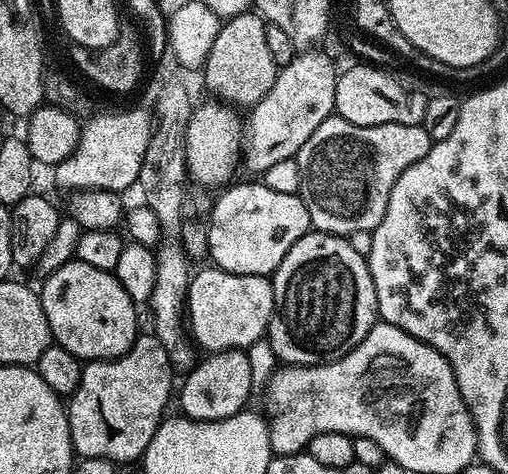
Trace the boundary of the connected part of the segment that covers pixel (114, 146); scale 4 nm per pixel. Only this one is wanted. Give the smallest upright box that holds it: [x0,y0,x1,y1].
[54,111,153,193]

